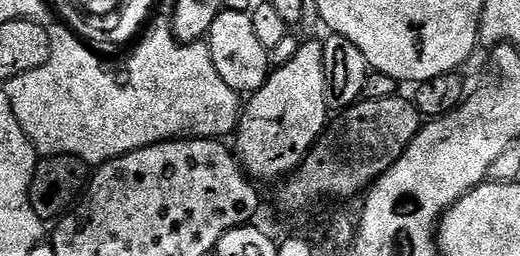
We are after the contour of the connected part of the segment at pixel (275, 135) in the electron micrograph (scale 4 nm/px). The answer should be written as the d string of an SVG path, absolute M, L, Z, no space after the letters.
M306 39L299 50L295 50L295 58L291 58L287 66L273 68L261 89L248 97L235 133L235 155L241 167L257 182L277 180L280 176L288 177L296 172L304 162L305 155L325 135L331 120L329 112L331 113L329 95L325 93L325 45L320 39Z

